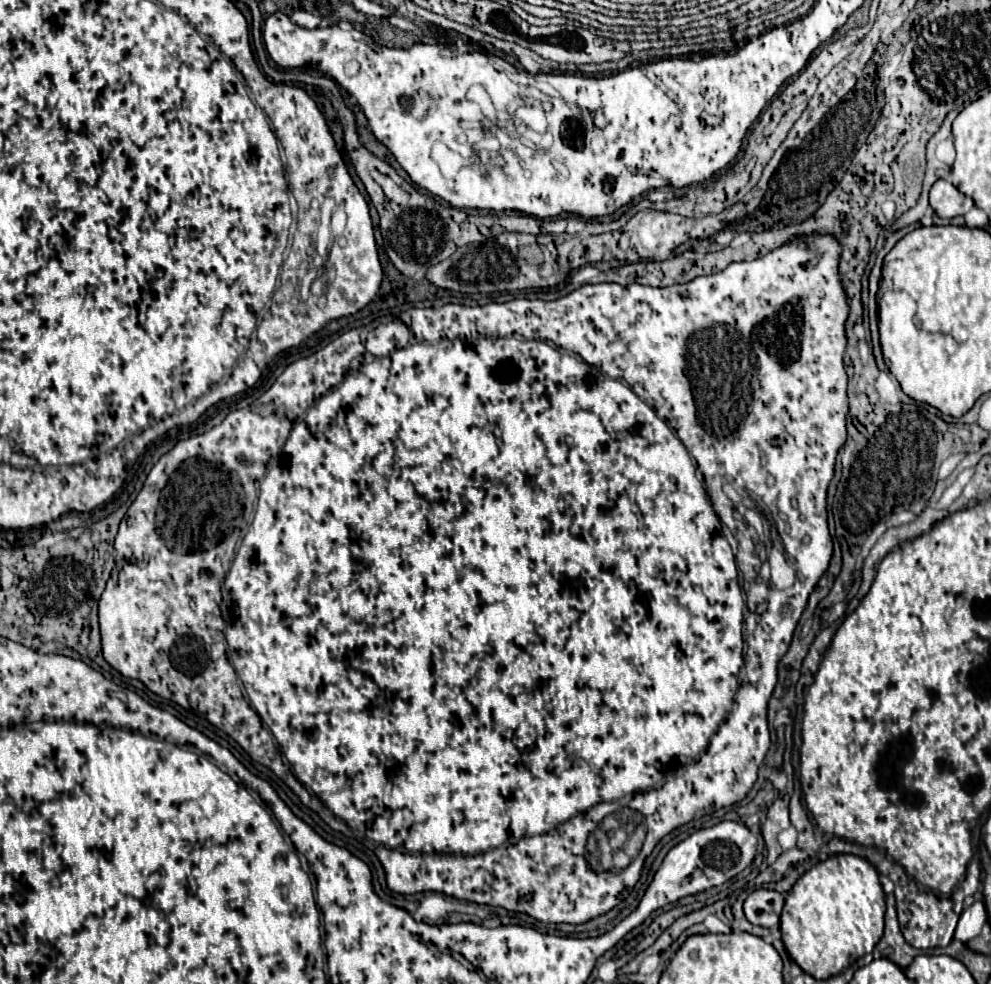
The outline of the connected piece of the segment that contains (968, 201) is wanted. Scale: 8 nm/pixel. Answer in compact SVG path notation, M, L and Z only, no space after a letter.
M939 179L931 187L929 203L939 217L947 217L947 219L957 217L957 215L965 215L975 205L971 197L961 193L953 183L949 183L945 179Z

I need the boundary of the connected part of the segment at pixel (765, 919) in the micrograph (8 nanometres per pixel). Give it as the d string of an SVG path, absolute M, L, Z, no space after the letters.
M757 889L745 899L743 911L753 925L779 927L783 903L785 903L785 897L781 893L773 889Z

